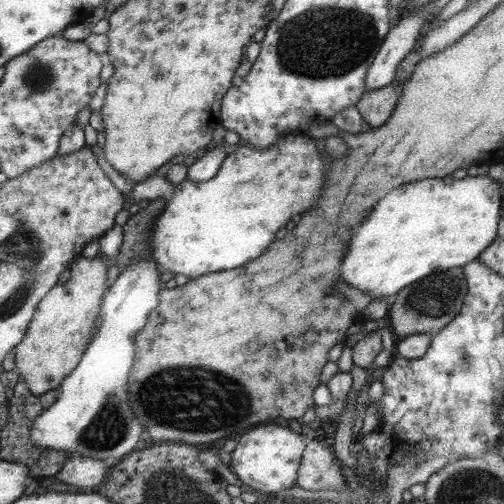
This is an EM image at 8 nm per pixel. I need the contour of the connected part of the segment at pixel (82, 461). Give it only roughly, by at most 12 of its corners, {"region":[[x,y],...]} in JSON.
{"region":[[74,455],[55,482],[98,486],[112,465],[97,458]]}

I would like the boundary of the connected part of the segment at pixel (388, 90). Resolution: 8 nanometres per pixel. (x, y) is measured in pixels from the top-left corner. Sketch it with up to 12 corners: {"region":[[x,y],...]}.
{"region":[[388,85],[364,93],[356,107],[364,122],[386,124],[398,103]]}

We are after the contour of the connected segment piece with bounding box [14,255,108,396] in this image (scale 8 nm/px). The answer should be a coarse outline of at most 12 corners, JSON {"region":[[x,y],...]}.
{"region":[[77,258],[14,348],[32,394],[77,367],[101,314],[108,268]]}

